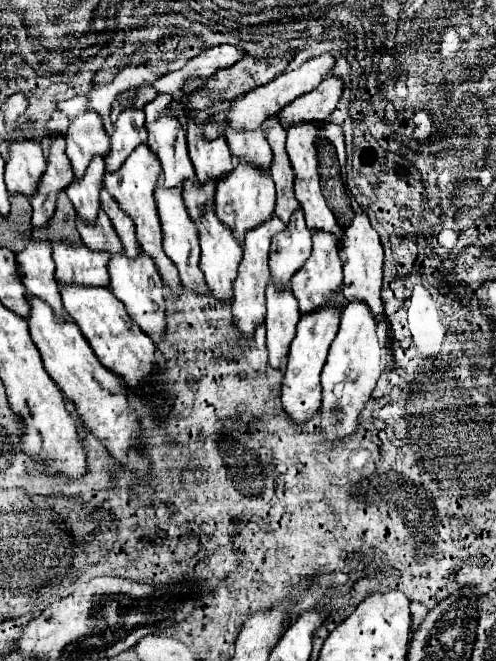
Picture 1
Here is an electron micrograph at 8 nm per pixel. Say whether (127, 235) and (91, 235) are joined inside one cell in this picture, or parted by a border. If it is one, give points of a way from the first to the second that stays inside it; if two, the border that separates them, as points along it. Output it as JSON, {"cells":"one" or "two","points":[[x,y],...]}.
{"cells":"two","points":[[101,211],[104,211],[112,221],[115,233],[118,234],[119,241],[122,241],[123,249],[125,250],[124,254]]}

